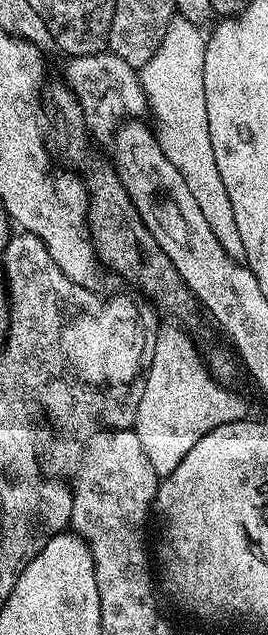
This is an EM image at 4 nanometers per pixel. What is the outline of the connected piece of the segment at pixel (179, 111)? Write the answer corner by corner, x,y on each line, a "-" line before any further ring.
175,16
163,36
163,44
159,44
159,52
155,52
155,56
139,68
139,77
148,113
153,113
157,121
155,133
162,152
171,164
175,164
175,168
179,168
179,172
183,172
187,188
191,188
195,200
199,200
199,208
203,208
203,216
207,216
207,224
211,224
223,248
232,258
241,260
245,256
243,240
239,240
235,212
231,212
229,193
227,188
223,188
223,176
219,176
219,168
215,165
211,132
207,128
207,96
203,92
207,38
201,33
202,27
193,26
191,20

